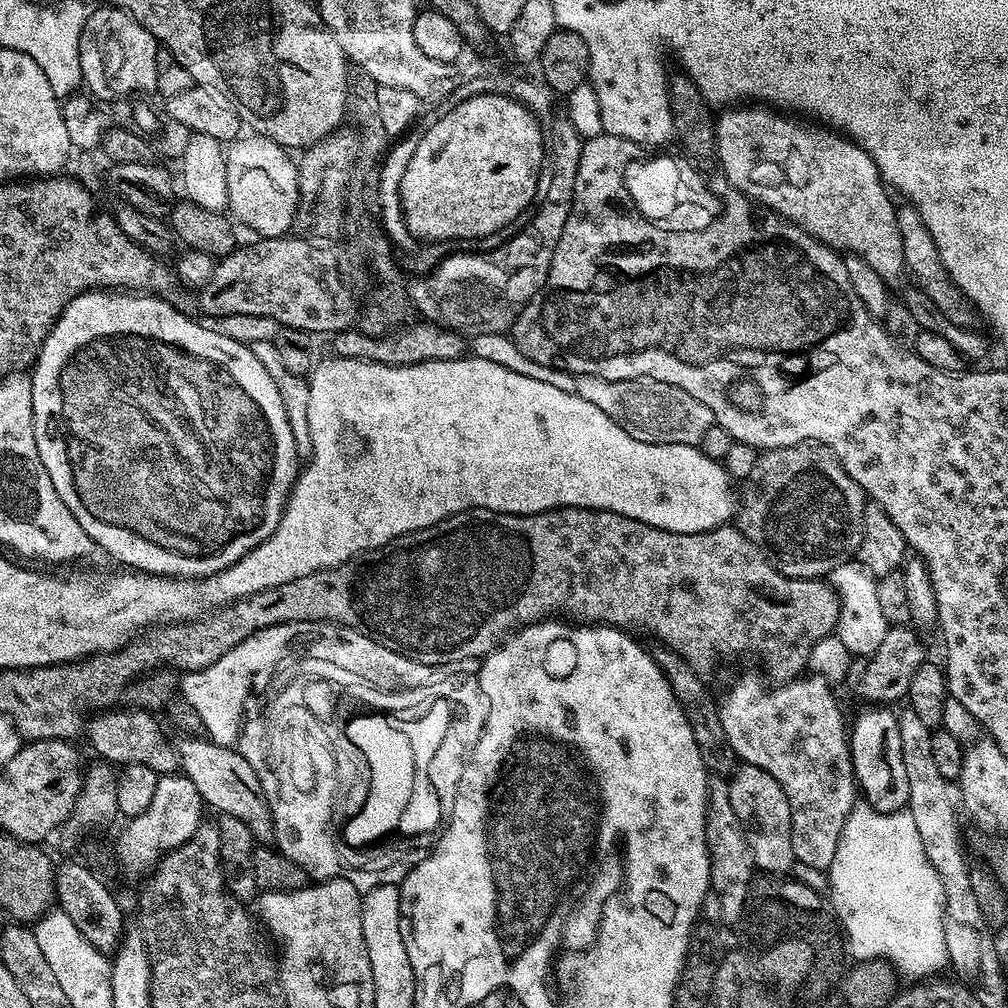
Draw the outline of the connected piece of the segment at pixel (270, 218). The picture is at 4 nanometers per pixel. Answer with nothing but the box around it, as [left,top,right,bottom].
[227,134,300,237]

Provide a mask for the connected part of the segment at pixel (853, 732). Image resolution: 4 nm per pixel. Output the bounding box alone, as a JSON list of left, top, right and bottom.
[849,706,909,813]

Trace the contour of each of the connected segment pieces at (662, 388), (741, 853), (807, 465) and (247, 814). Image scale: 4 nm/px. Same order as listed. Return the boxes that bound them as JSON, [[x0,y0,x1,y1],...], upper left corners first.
[[576,376,716,446],[708,776,757,925],[734,442,866,580],[174,735,275,842]]

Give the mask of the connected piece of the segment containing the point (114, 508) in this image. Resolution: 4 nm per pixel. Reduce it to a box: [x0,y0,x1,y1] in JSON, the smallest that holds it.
[30,290,298,578]

